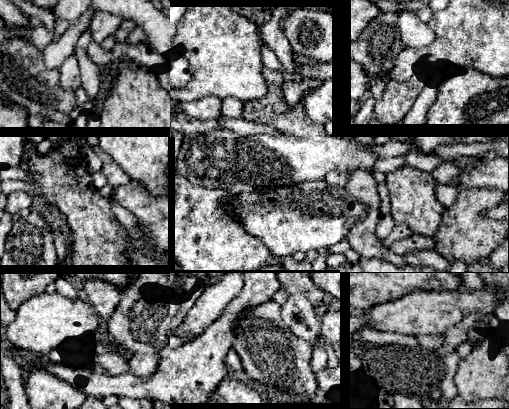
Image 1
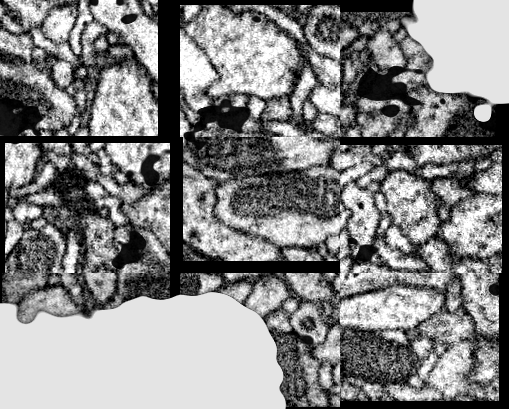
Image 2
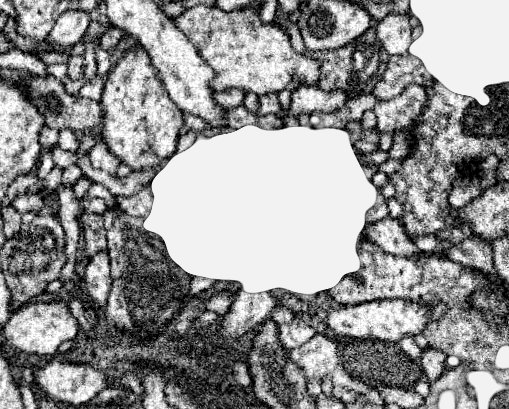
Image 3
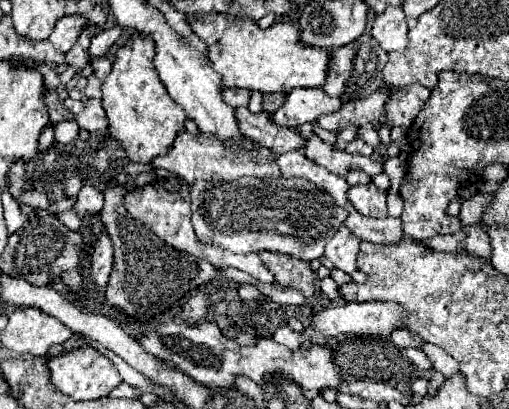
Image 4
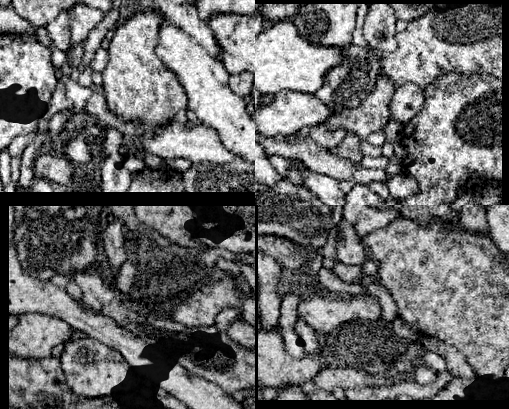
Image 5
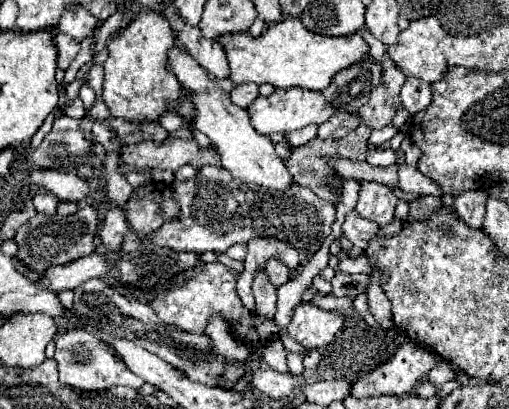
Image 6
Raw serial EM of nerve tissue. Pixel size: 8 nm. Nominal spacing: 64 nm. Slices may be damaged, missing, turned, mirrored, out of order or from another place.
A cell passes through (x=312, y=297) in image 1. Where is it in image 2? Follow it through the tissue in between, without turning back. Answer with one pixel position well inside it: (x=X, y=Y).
(x=305, y=277)

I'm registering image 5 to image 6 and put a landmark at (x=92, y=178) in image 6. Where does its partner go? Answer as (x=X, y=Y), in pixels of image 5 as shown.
(x=92, y=165)

